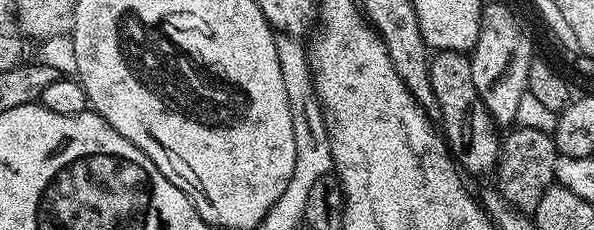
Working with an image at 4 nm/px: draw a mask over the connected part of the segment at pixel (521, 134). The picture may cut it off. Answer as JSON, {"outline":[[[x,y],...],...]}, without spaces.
{"outline":[[[516,127],[513,133],[505,132],[500,142],[500,160],[494,170],[498,192],[520,213],[535,214],[542,195],[556,180],[556,143],[551,133],[534,127]]]}

